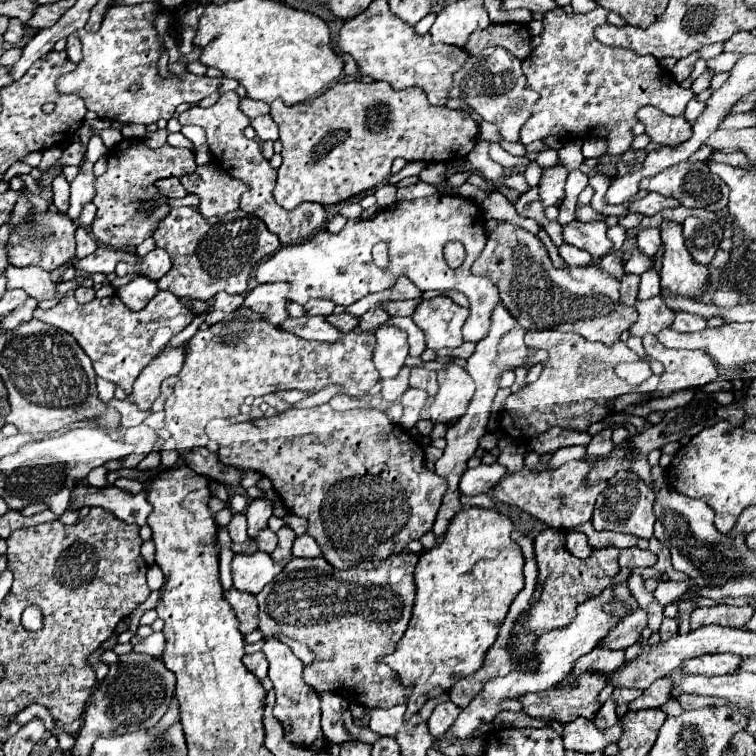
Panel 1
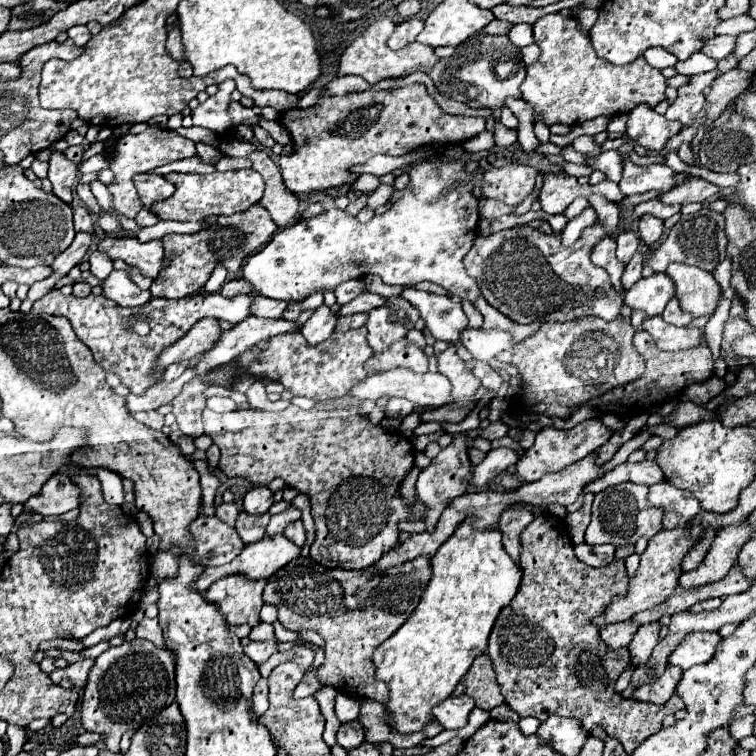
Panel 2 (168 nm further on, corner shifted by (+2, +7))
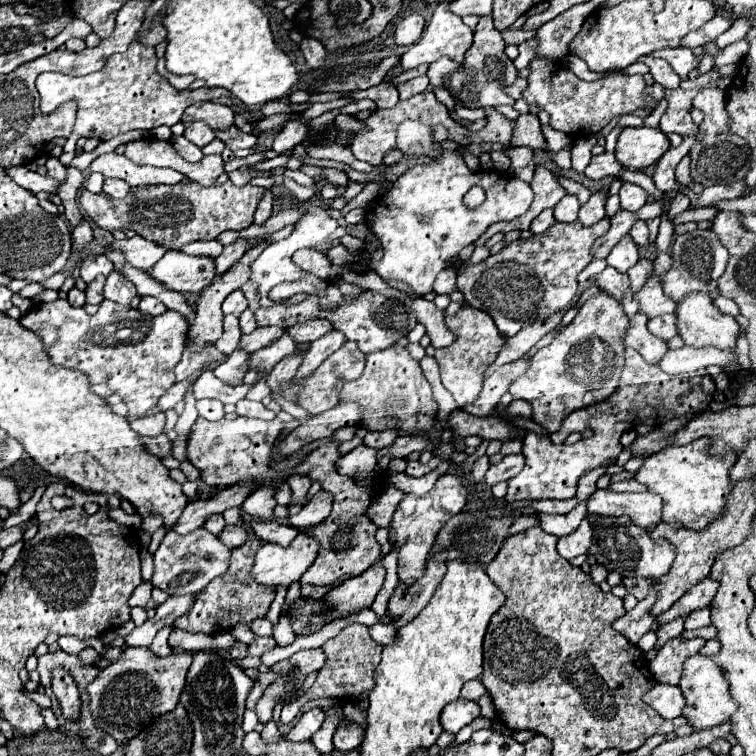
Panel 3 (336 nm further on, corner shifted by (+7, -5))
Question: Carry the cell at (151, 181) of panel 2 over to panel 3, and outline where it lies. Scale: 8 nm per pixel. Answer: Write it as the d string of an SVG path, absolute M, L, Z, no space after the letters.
M107 178L103 182L103 192L109 194L111 198L121 200L121 198L125 198L129 194L129 184L123 182L123 180L111 180L111 178Z

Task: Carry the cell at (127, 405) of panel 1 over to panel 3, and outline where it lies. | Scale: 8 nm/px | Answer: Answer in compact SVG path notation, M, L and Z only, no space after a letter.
M179 382L179 384L171 386L171 388L161 396L161 400L159 400L159 408L161 408L163 412L169 410L169 408L173 408L173 406L183 398L183 394L187 392L187 386L189 386L189 382Z

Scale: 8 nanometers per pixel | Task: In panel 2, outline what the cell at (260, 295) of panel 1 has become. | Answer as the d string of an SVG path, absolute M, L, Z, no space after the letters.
M60 290L48 292L44 298L36 300L32 306L32 314L54 314L66 316L76 332L78 340L82 340L94 354L94 360L106 370L120 376L122 384L130 388L132 394L144 394L146 388L154 384L150 372L154 368L154 360L158 354L182 338L200 318L212 316L222 318L230 324L238 324L250 316L250 306L258 292L248 292L234 298L224 298L222 294L194 294L182 300L166 300L166 298L152 298L148 304L140 308L120 308L114 300L108 300L104 294L100 296L64 296Z

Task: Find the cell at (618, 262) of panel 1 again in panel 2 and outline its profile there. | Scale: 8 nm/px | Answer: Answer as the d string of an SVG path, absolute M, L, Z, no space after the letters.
M628 230L628 232L622 232L622 234L616 238L616 242L618 242L616 256L618 256L618 260L620 260L622 264L626 264L626 262L632 258L632 254L636 252L636 248L638 248L640 240L638 240L636 232Z

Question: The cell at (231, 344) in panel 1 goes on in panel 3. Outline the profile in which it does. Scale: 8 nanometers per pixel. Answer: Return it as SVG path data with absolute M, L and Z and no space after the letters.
M345 342L345 346L333 352L307 380L303 380L297 404L311 416L337 406L343 384L361 376L363 366L365 354L355 342Z

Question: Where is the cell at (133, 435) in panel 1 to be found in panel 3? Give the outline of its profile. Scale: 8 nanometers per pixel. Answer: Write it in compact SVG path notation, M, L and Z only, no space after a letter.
M153 412L147 416L135 418L135 420L131 420L131 428L143 436L159 436L159 434L163 434L163 428L165 428L165 414Z

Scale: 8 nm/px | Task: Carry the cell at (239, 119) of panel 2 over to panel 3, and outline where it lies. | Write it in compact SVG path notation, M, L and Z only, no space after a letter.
M217 102L193 104L185 110L181 122L187 128L197 120L209 124L213 130L225 130L225 128L233 126L233 110L229 106L223 106L223 104L217 104Z

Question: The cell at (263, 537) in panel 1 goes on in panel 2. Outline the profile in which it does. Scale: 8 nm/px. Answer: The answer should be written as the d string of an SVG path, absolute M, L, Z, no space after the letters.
M240 512L236 520L236 532L244 540L244 544L252 544L264 538L266 534L266 524L270 520L270 514L264 516L250 516L246 512Z

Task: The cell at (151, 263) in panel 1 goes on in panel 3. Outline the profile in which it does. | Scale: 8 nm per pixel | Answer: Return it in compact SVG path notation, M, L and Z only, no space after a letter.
M111 272L107 276L107 282L105 282L105 290L103 290L103 296L107 300L113 300L117 304L131 304L131 300L137 296L137 290L133 288L133 284L129 280L125 280L121 274L117 272Z

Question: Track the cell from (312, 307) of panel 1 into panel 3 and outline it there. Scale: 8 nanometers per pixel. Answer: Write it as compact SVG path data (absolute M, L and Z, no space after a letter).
M269 326L269 328L257 328L257 330L253 330L251 334L243 334L237 348L253 354L253 352L257 352L259 348L263 348L265 344L277 340L281 334L283 334L283 328L271 328L271 326Z

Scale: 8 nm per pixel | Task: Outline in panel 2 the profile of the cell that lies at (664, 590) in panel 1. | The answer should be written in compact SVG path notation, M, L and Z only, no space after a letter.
M748 518L740 520L740 524L722 528L712 540L710 552L706 554L702 564L692 572L684 572L678 578L678 584L682 588L696 588L696 586L710 584L714 580L722 580L726 572L736 564L738 552L750 540L752 532L754 532L754 526Z

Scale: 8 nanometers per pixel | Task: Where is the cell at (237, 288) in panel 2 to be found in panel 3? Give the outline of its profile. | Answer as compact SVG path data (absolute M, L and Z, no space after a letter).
M241 290L231 292L231 294L225 298L225 302L223 302L223 312L225 312L225 314L235 314L235 316L239 316L245 308L247 308L247 298L243 296Z

